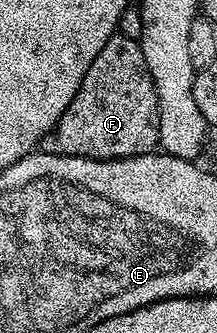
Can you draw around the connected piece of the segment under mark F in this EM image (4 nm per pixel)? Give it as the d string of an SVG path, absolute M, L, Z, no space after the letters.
M116 33L112 35L109 41L105 41L105 49L101 49L101 53L97 53L97 57L93 57L93 65L89 65L89 69L85 73L85 77L81 81L81 85L77 89L73 101L69 101L65 113L61 113L61 117L55 122L54 129L43 136L41 151L44 155L72 155L73 157L81 157L82 159L128 159L134 155L152 154L159 147L160 129L159 102L157 101L157 93L155 92L155 83L151 79L143 51L139 47L139 41L138 39L130 39Z

